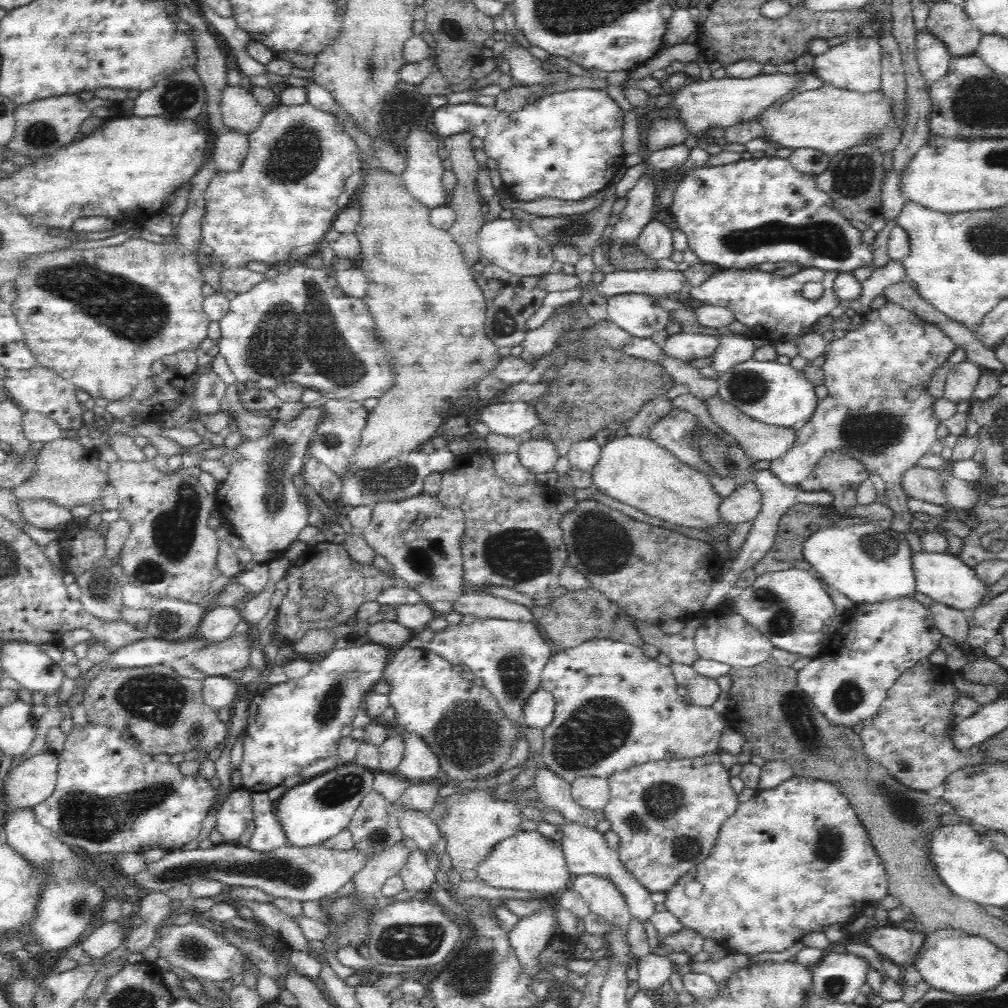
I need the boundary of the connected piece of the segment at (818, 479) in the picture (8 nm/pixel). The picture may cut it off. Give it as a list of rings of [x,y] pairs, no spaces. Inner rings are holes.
[[[830,451],[822,456],[799,487],[808,492],[831,492],[834,510],[841,516],[847,516],[849,510],[857,505],[858,486],[869,478],[868,473],[860,461],[842,451]]]

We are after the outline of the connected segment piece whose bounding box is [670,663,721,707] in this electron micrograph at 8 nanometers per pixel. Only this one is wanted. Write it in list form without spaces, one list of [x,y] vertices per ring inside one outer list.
[[[671,664],[675,681],[681,692],[688,693],[692,705],[711,707],[721,693],[718,681],[698,674],[693,666],[685,664]]]

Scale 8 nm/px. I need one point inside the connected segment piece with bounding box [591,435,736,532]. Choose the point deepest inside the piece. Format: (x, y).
(635, 470)

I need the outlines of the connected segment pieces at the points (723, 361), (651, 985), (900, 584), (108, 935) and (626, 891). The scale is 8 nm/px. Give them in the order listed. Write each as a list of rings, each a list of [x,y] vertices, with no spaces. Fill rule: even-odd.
[[[729,328],[713,330],[719,343],[713,355],[714,364],[711,366],[716,372],[726,372],[736,364],[754,359],[757,348],[752,339],[742,334],[735,334]]]
[[[648,953],[642,958],[634,960],[638,972],[638,986],[640,990],[649,993],[656,992],[664,987],[664,982],[669,980],[674,972],[674,962],[671,958],[657,953]]]
[[[872,523],[863,525],[838,524],[836,527],[824,527],[806,539],[803,557],[816,572],[822,574],[825,582],[848,597],[854,604],[876,604],[888,599],[912,597],[917,591],[912,551],[905,537],[894,529],[885,529]]]
[[[111,922],[88,932],[81,941],[88,956],[102,958],[116,950],[126,939],[126,930],[122,925]]]
[[[567,823],[564,828],[559,828],[559,830],[564,833],[564,838],[561,841],[562,849],[564,849],[564,856],[570,872],[576,875],[600,875],[600,877],[610,880],[623,894],[633,920],[642,924],[650,921],[650,918],[655,914],[655,903],[652,901],[651,892],[646,890],[646,887],[638,882],[636,877],[622,864],[619,849],[608,845],[603,834],[597,832],[594,827]]]

